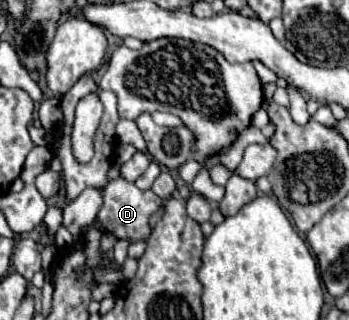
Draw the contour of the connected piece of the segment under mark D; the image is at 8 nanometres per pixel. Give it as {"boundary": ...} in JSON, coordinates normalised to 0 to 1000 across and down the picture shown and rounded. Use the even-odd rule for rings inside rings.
{"boundary":[[[327,556],[292,594],[292,650],[275,675],[275,694],[287,700],[292,725],[327,731],[338,750],[367,750],[367,756],[418,750],[436,725],[424,688],[458,650],[458,638],[464,625],[436,594],[401,594],[355,556]]]}

